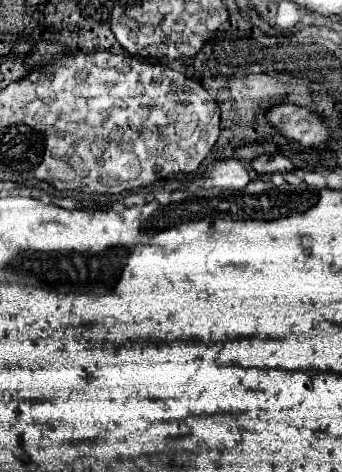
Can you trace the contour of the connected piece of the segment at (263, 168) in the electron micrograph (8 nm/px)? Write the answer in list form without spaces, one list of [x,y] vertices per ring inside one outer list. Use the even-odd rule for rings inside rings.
[[[260,154],[258,158],[252,160],[252,168],[258,174],[286,174],[294,170],[294,164],[290,158],[282,156],[282,154]]]

